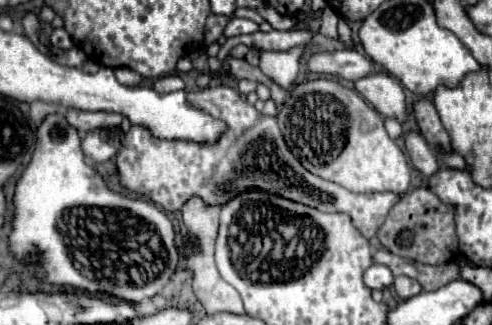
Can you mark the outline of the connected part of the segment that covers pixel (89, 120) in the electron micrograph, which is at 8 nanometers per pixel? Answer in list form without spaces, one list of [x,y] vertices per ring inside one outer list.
[[[67,110],[67,122],[73,124],[79,132],[91,132],[95,128],[111,128],[119,126],[123,116],[107,114],[107,112],[81,112],[81,110]]]

